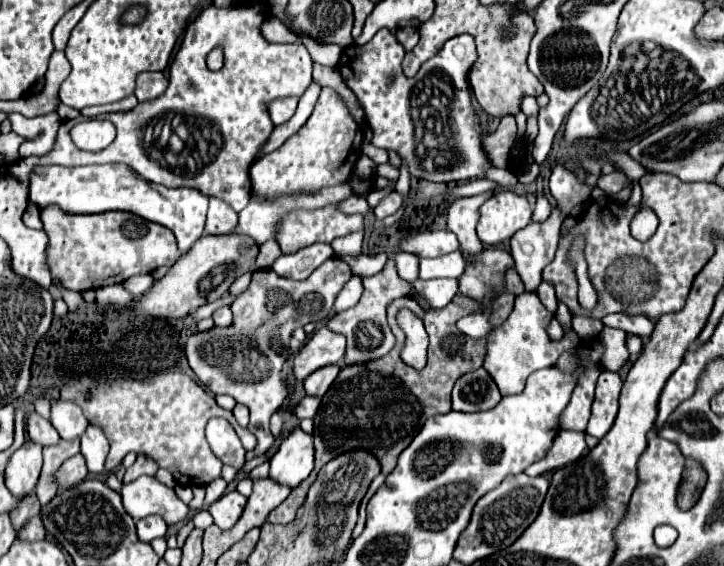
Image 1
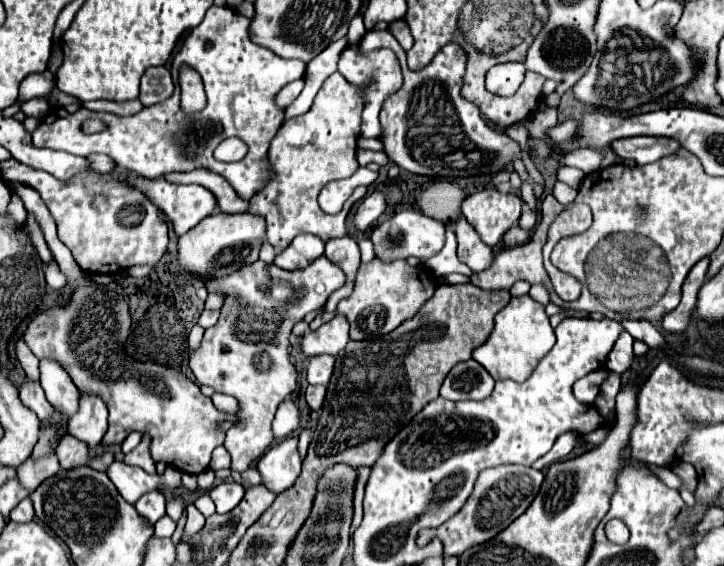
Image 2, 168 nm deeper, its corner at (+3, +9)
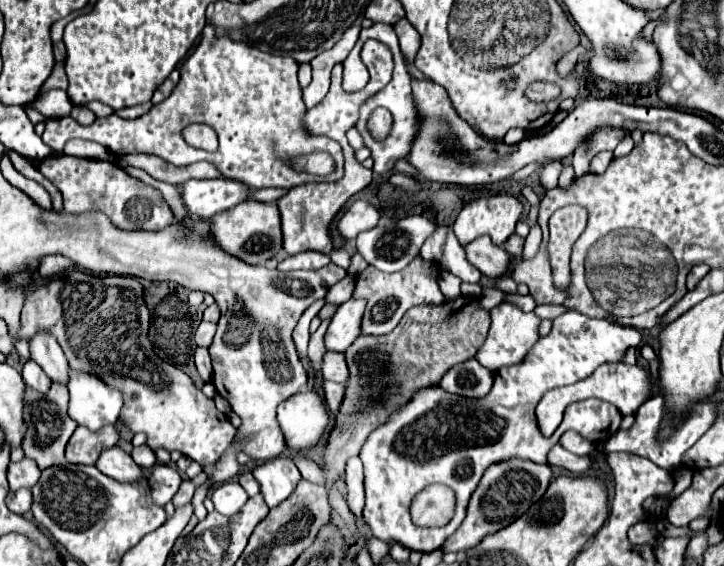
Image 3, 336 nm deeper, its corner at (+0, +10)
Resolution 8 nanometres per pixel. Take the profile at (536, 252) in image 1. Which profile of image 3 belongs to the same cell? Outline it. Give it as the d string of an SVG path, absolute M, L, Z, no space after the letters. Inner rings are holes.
M512 235L512 237L508 237L508 241L504 243L504 249L510 253L510 255L514 255L514 257L518 257L518 255L522 255L522 247L524 247L524 239L520 237L520 235Z

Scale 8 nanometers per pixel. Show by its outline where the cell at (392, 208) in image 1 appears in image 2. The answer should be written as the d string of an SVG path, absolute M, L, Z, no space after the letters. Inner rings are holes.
M373 192L371 196L363 198L355 216L353 216L353 226L357 232L367 232L373 222L379 220L379 216L385 212L385 196L381 192Z

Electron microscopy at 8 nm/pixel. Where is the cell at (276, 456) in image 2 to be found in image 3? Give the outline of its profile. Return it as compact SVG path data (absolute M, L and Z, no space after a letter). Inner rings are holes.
M284 455L258 465L252 475L260 483L260 493L264 495L268 507L276 507L284 499L288 499L300 481L300 471L292 463L292 459Z

